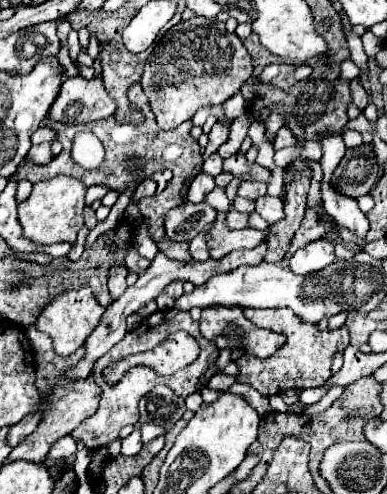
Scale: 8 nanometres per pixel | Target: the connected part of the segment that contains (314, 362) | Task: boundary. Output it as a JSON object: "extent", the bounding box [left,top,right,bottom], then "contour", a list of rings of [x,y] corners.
{"extent":[235,309,349,397],"contour":[[[245,309],[245,317],[263,329],[271,329],[287,337],[285,345],[279,347],[269,359],[257,359],[244,354],[235,363],[239,367],[237,381],[255,387],[263,397],[283,393],[287,389],[313,389],[321,387],[331,377],[333,353],[349,345],[349,331],[341,327],[337,331],[319,331],[315,323],[301,321],[291,309]]]}

